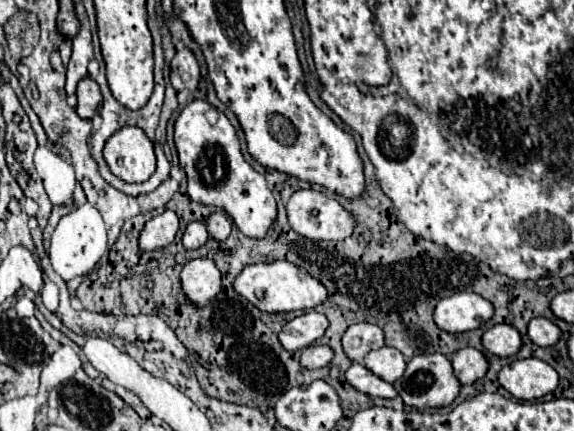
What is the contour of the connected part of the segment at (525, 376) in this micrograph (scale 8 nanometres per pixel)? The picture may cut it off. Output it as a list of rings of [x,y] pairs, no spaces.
[[[528,357],[502,367],[498,373],[500,385],[516,399],[540,399],[558,387],[558,373],[548,363]]]

